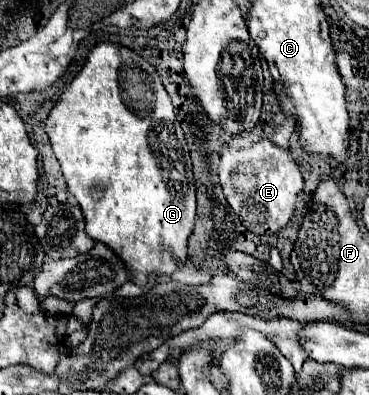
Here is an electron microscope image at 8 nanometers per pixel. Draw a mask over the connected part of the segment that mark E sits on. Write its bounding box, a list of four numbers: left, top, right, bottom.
[219,139,303,235]

